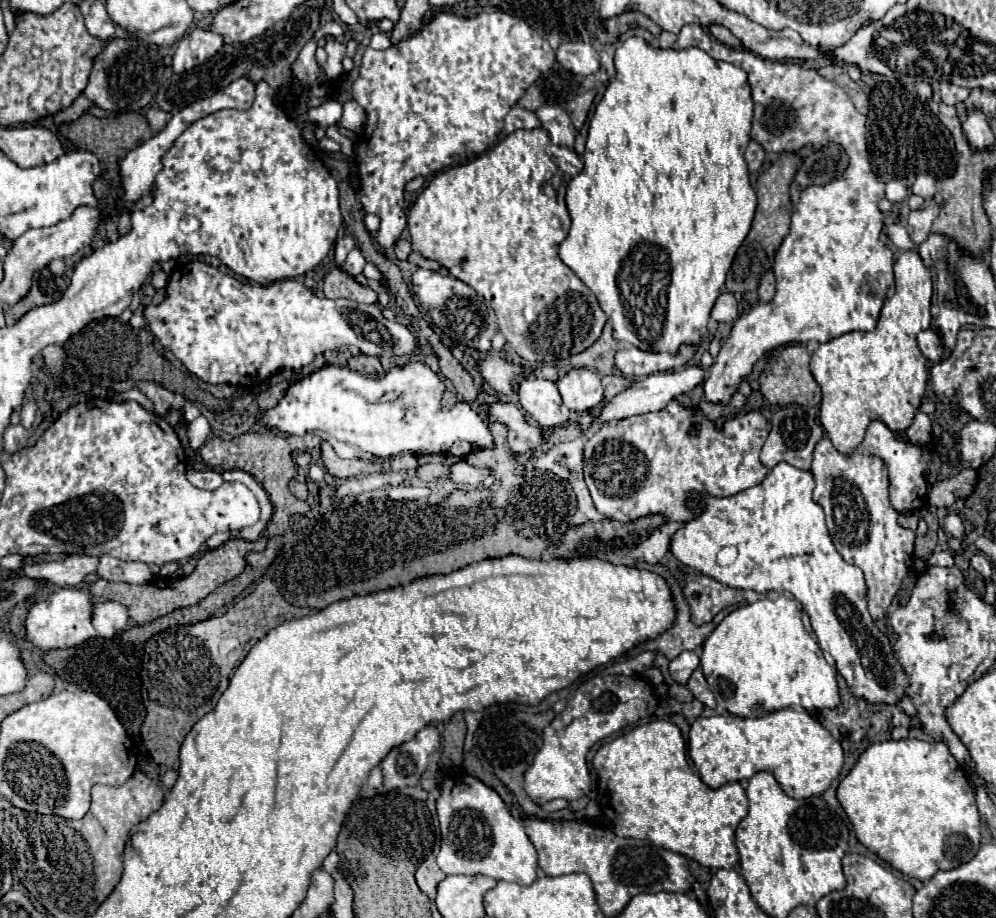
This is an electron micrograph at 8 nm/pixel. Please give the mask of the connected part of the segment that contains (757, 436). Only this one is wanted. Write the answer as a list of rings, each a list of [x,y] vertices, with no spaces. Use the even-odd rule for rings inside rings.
[[[670,400],[664,410],[606,422],[584,446],[584,480],[596,510],[606,518],[632,522],[648,514],[664,514],[668,520],[688,522],[696,518],[696,506],[688,506],[688,500],[696,502],[696,496],[704,494],[714,498],[736,496],[752,486],[758,486],[766,478],[768,468],[764,468],[758,460],[766,438],[768,422],[760,412],[740,414],[718,430],[710,420],[704,420],[704,416],[686,410],[676,400]],[[694,420],[698,420],[698,428],[690,430]]]

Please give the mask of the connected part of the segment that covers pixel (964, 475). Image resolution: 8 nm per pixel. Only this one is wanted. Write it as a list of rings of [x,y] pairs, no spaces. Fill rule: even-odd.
[[[962,470],[954,478],[940,480],[930,488],[930,504],[932,506],[952,506],[958,496],[964,496],[974,484],[974,470]]]

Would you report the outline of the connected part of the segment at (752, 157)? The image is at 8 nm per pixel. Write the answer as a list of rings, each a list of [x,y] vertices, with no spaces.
[[[750,140],[748,148],[746,148],[746,152],[744,152],[744,158],[746,158],[748,170],[750,170],[750,172],[756,172],[756,170],[762,166],[762,162],[764,162],[764,148],[762,148],[758,142]]]

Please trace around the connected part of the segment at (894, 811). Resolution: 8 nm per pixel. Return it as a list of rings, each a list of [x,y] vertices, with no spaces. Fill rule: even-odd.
[[[906,738],[872,744],[868,752],[862,752],[852,772],[840,782],[836,796],[854,826],[858,842],[910,878],[930,880],[938,870],[952,870],[972,860],[980,848],[980,814],[974,802],[974,788],[968,784],[944,742]]]

